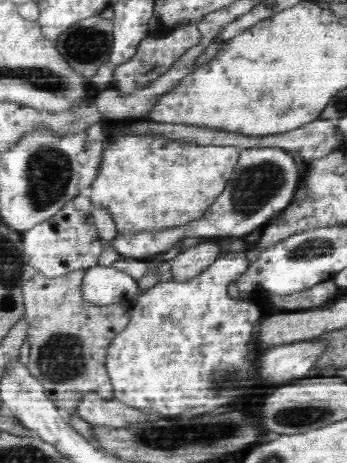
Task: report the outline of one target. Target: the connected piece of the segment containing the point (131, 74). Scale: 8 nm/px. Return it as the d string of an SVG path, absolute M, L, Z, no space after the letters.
M196 24L178 26L168 33L158 34L157 36L146 36L139 44L137 52L128 61L113 67L114 76L112 77L111 87L122 94L134 94L137 90L143 89L150 82L155 81L158 76L168 72L168 69L186 53L191 47L199 45L202 35Z

